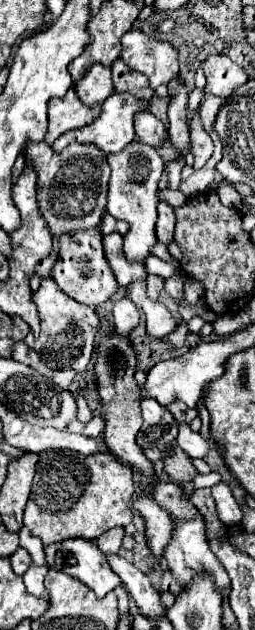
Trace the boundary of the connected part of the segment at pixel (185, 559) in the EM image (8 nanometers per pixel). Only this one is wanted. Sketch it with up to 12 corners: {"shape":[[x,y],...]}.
{"shape":[[175,520],[165,560],[181,586],[207,566],[219,586],[227,572],[207,546],[203,522]]}

